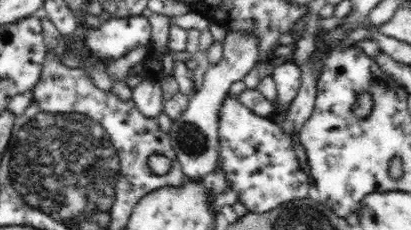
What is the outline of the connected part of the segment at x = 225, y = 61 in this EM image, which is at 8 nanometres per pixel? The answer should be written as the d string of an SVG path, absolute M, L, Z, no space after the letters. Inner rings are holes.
M229 30L222 47L221 60L205 72L203 86L189 97L187 109L172 120L168 131L182 172L189 180L203 180L208 173L215 172L219 167L219 110L231 85L242 81L259 59L259 40L247 32Z

